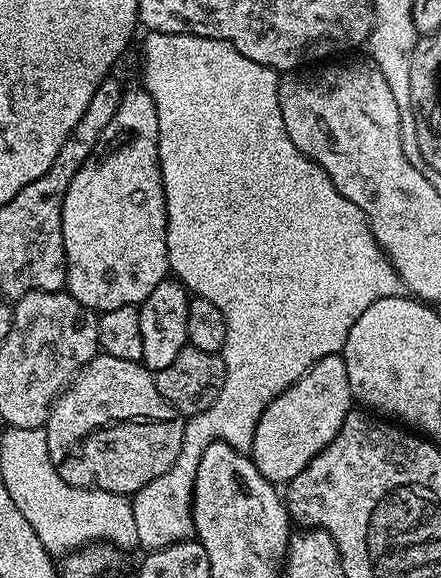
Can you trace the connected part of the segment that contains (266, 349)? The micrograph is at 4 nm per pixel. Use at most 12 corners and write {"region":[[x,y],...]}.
{"region":[[143,41],[167,264],[221,311],[225,387],[130,498],[195,533],[214,441],[407,285],[293,147],[280,74]]}

